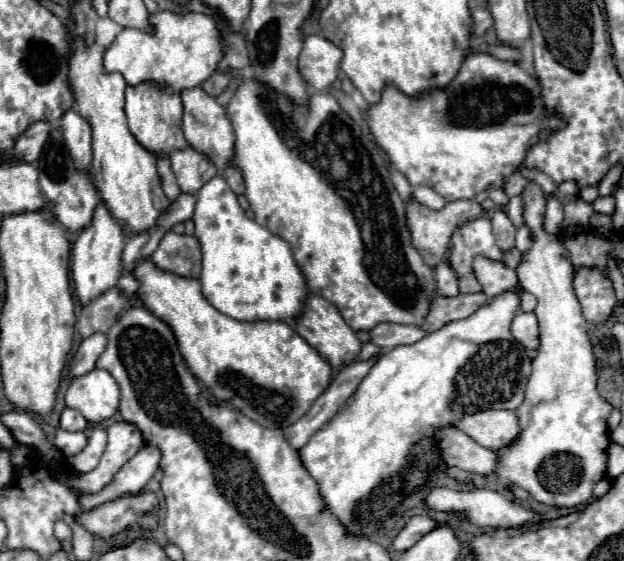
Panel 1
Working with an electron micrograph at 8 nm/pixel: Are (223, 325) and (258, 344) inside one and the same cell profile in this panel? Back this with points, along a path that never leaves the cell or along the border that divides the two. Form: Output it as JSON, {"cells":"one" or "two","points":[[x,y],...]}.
{"cells":"one","points":[[231,329],[250,345]]}

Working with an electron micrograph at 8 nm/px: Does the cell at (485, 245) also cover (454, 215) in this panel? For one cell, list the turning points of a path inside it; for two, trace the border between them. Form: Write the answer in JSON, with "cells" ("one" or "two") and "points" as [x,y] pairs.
{"cells":"two","points":[[446,260],[451,250],[452,234],[461,225],[473,221],[473,219],[478,219],[485,214]]}

